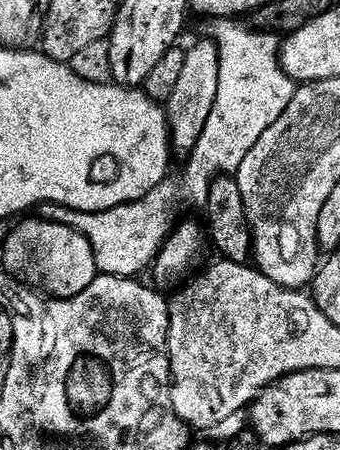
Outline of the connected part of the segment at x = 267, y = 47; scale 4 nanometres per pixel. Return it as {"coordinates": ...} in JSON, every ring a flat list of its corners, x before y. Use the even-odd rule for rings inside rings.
{"coordinates":[[227,20,216,34,214,41,219,48,220,83,217,100,204,132,196,146,189,151,189,157,181,178,171,182,166,178,162,184,142,197,141,201,122,205,103,213,87,214,67,207,56,209,54,221,71,227,84,235,93,250,92,263,104,277,138,277,153,264,163,243,172,232,181,206,206,205,210,201,213,183,220,177,231,176,249,156,253,144,281,120,285,108,291,103,292,83,283,73,280,63,275,63,279,54,280,39,273,34,246,30,235,20]]}

